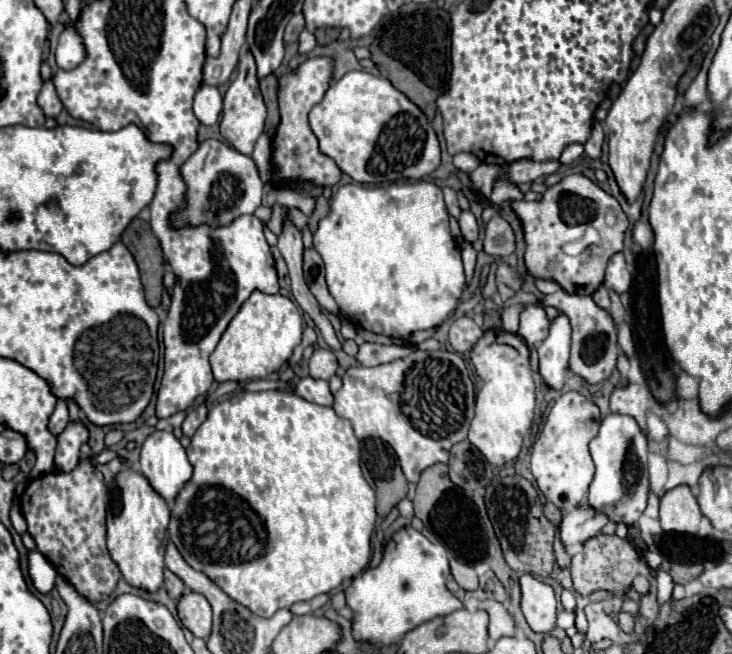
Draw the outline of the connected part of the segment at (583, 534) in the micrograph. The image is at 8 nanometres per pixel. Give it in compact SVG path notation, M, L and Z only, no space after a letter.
M581 503L577 509L569 511L561 521L561 543L563 547L581 547L587 539L599 535L599 531L605 527L607 519L603 515L595 515L587 503Z

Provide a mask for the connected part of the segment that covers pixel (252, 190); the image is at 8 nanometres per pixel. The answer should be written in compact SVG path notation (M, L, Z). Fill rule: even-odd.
M205 139L183 163L181 175L187 183L187 209L173 215L177 227L183 223L231 223L231 219L239 215L255 213L255 209L261 205L263 181L253 157L231 149L223 141Z

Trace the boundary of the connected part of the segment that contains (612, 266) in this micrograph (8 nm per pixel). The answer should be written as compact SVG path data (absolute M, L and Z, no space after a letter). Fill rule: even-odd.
M623 253L619 255L613 255L609 259L609 265L607 265L607 273L605 273L605 281L603 285L615 293L626 293L632 288L633 275L627 271L625 267L626 260L623 259Z

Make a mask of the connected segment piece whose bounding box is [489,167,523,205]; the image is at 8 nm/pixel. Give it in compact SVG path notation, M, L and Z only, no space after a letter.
M505 167L501 169L501 173L499 173L497 179L495 179L493 191L491 191L491 197L489 197L489 199L491 199L491 203L495 203L495 205L501 205L501 203L505 203L505 201L509 201L509 199L523 199L521 189L507 179L507 169L505 169Z

